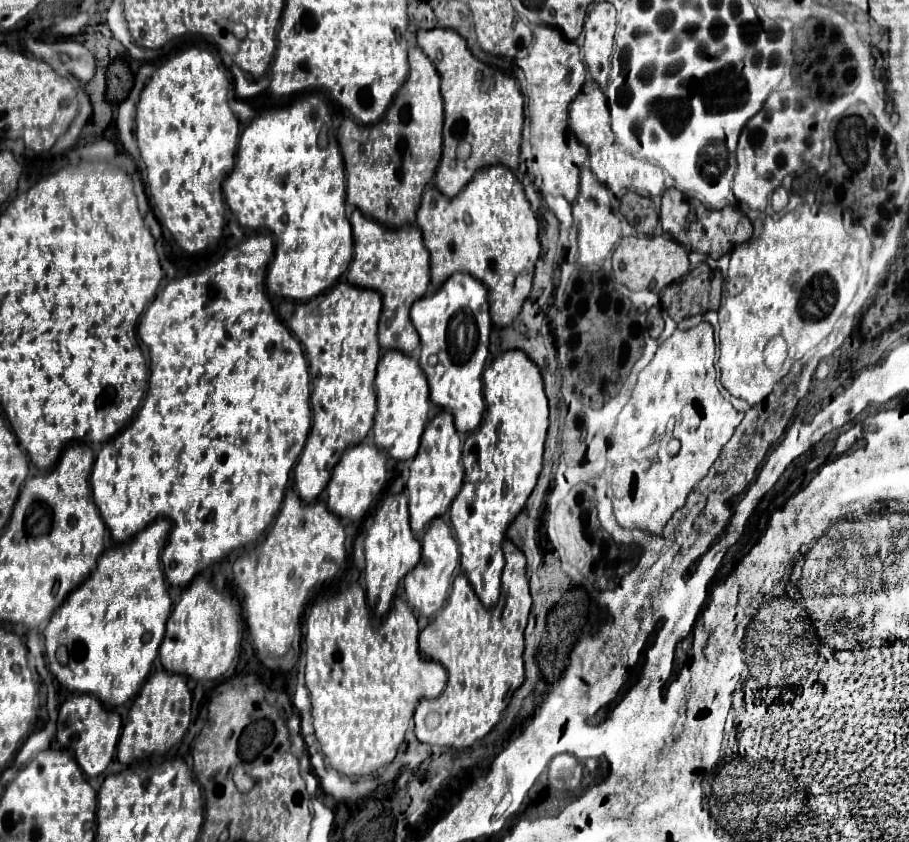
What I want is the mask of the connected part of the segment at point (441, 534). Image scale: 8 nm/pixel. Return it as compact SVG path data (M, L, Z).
M435 517L429 523L429 527L427 527L423 539L421 539L421 545L423 545L421 561L403 579L405 599L421 615L433 617L441 609L441 605L445 603L445 599L449 595L453 573L455 573L455 567L459 563L459 547L457 547L457 539L455 539L449 523L443 517Z

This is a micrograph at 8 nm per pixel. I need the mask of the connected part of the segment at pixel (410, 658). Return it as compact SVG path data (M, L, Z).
M351 583L345 589L335 591L331 597L317 599L307 617L303 619L303 639L305 639L305 679L311 691L313 703L313 727L315 737L321 743L321 751L327 761L349 777L375 775L381 765L387 765L397 755L397 747L409 729L413 709L419 699L437 697L447 681L447 671L441 663L427 659L417 645L419 625L413 609L395 597L395 605L381 623L369 611L365 603L365 593L359 583Z

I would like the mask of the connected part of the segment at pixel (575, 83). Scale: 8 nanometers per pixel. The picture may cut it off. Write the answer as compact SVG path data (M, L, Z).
M551 25L533 27L533 43L529 53L517 59L517 65L525 71L527 85L527 111L529 111L529 131L531 147L535 157L535 167L541 175L541 191L551 195L563 195L573 201L579 193L579 169L587 161L587 147L579 141L569 141L569 103L579 93L585 83L587 69L579 53L579 45L561 35L559 29Z

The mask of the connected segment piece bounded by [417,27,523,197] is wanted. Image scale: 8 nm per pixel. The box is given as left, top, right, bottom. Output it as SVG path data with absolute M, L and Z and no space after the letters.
M419 29L417 45L429 55L441 75L441 97L445 103L443 153L435 173L435 187L447 197L455 197L473 173L485 165L501 163L515 171L523 129L523 93L517 79L475 59L455 29Z

